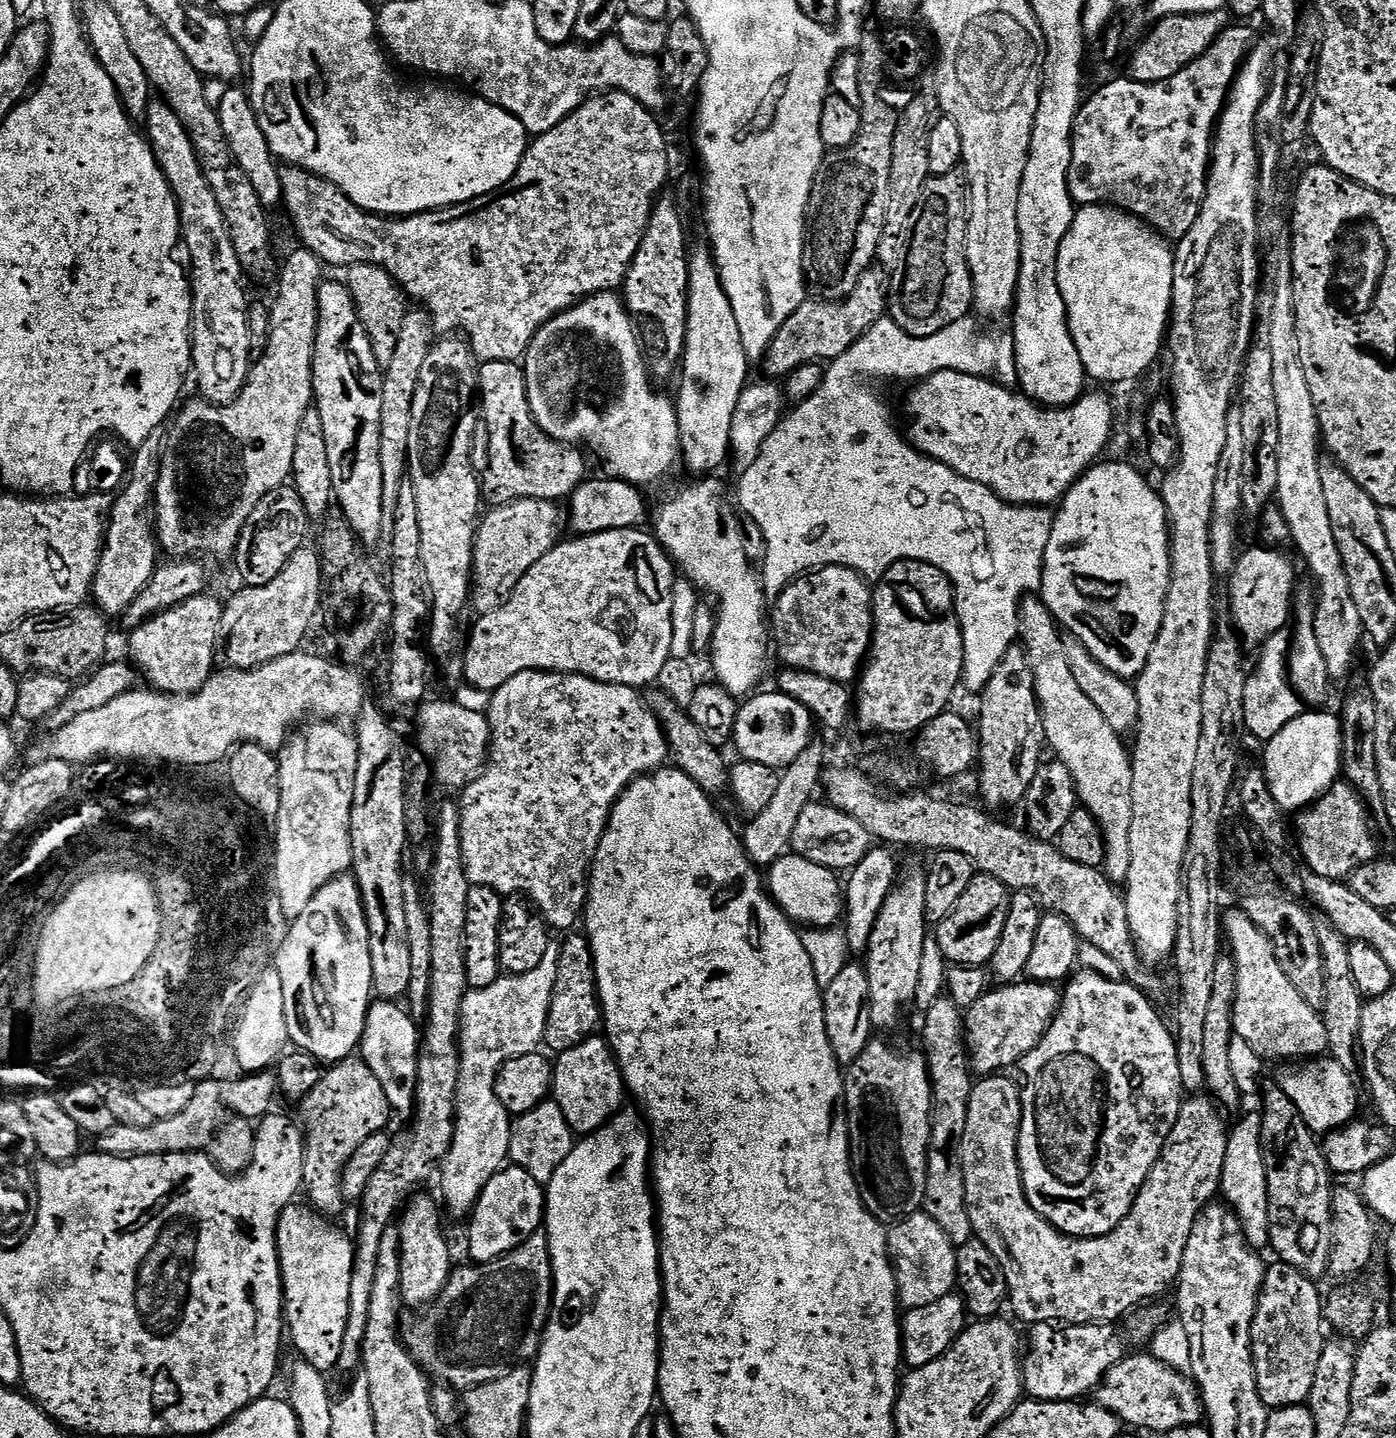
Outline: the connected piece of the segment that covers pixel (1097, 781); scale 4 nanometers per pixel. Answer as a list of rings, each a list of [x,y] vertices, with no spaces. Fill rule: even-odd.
[[[1029,594],[1020,602],[1020,634],[1019,643],[1027,659],[1028,668],[1032,671],[1036,687],[1036,701],[1040,704],[1040,717],[1044,723],[1044,739],[1047,747],[1054,751],[1055,759],[1062,761],[1066,770],[1070,770],[1070,778],[1074,778],[1074,786],[1079,803],[1099,822],[1104,831],[1106,854],[1102,871],[1113,884],[1120,886],[1127,881],[1130,870],[1130,822],[1134,818],[1134,802],[1132,801],[1132,757],[1129,749],[1124,749],[1122,736],[1110,728],[1110,723],[1083,694],[1081,687],[1074,680],[1066,662],[1066,652],[1062,644],[1062,632],[1050,610],[1044,605],[1039,595]]]

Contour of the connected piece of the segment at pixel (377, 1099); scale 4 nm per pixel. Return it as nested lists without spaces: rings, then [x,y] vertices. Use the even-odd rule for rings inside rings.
[[[349,1058],[346,1060],[341,1060],[339,1064],[333,1064],[321,1075],[318,1086],[314,1086],[314,1090],[310,1090],[308,1097],[302,1101],[302,1108],[304,1108],[304,1124],[302,1123],[302,1132],[306,1137],[306,1143],[302,1148],[302,1188],[306,1193],[308,1191],[307,1203],[311,1205],[317,1212],[323,1214],[328,1218],[336,1218],[345,1211],[343,1209],[346,1207],[346,1201],[344,1195],[342,1194],[342,1174],[344,1173],[344,1168],[358,1150],[358,1146],[369,1143],[384,1127],[388,1124],[388,1119],[394,1116],[390,1102],[386,1098],[386,1090],[382,1090],[382,1082],[378,1082],[378,1078],[374,1078],[374,1070],[370,1070],[370,1066],[366,1066],[366,1062],[363,1058]]]

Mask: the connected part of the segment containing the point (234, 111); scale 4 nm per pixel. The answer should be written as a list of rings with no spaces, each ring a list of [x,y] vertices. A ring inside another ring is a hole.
[[[228,86],[224,93],[220,96],[220,104],[218,100],[218,111],[220,121],[222,122],[222,130],[226,134],[226,142],[230,146],[230,150],[234,154],[234,158],[238,162],[238,166],[242,166],[242,170],[250,178],[250,186],[254,186],[254,194],[258,194],[258,198],[264,204],[265,209],[280,208],[284,198],[284,187],[280,181],[280,168],[278,161],[273,156],[266,134],[262,134],[262,130],[258,126],[258,118],[252,109],[252,101],[249,93],[244,92],[240,86]]]

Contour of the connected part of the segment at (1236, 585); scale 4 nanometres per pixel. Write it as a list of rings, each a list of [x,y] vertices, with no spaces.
[[[1256,548],[1245,556],[1243,553],[1226,581],[1226,604],[1231,609],[1235,627],[1245,645],[1263,645],[1275,632],[1285,631],[1289,627],[1294,612],[1292,595],[1296,592],[1296,568],[1282,553],[1275,552],[1272,548]]]

